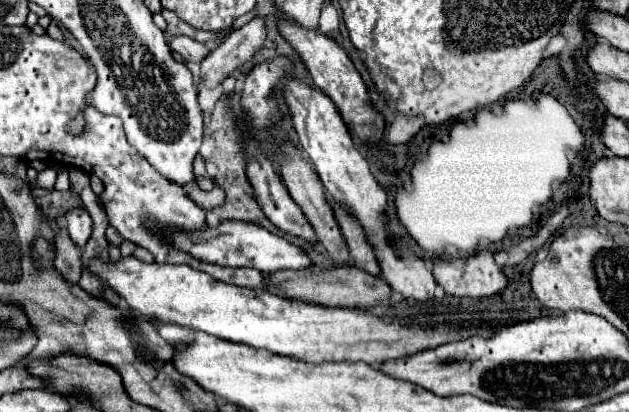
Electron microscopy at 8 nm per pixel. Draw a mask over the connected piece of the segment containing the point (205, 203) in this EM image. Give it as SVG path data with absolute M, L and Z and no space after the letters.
M199 187L191 189L187 193L201 209L215 209L215 207L221 207L225 203L225 191L221 187L215 187L211 191L203 191Z

